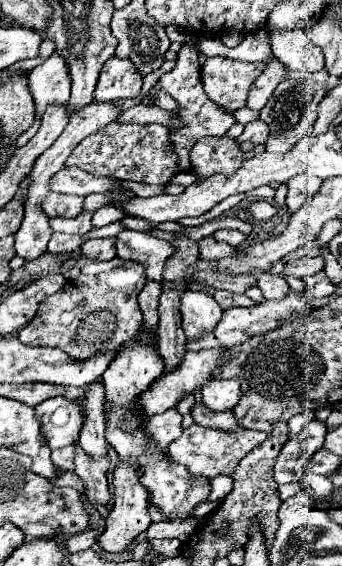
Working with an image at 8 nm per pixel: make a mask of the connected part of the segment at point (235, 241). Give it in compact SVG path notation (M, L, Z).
M231 229L215 231L215 233L213 233L213 237L215 237L217 241L225 241L225 243L229 243L231 247L241 247L241 245L243 245L243 241L247 239L247 235L243 235L241 231L231 231Z

